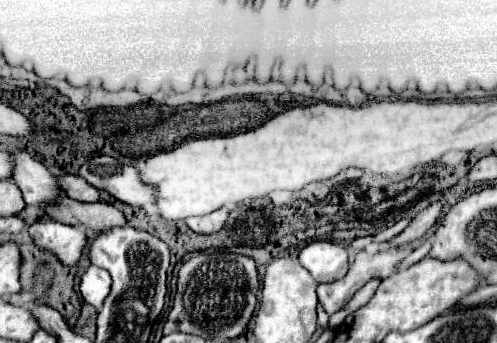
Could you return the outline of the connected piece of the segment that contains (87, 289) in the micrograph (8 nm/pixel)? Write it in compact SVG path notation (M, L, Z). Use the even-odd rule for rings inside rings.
M90 266L86 270L86 274L82 276L82 282L80 282L80 294L82 298L92 304L94 308L102 308L106 296L110 294L110 274L102 268L96 268L96 266Z

